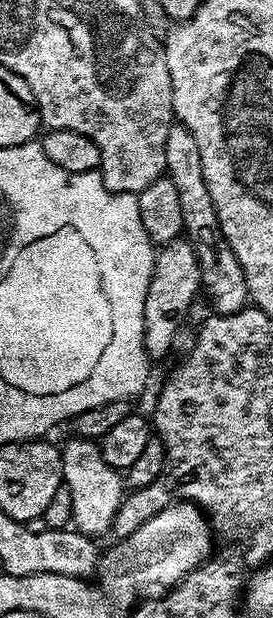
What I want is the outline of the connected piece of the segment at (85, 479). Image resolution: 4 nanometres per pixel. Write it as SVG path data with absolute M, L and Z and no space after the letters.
M70 438L65 442L61 445L62 483L72 494L73 527L88 537L99 538L113 529L114 515L124 495L123 473L105 461L99 441Z

